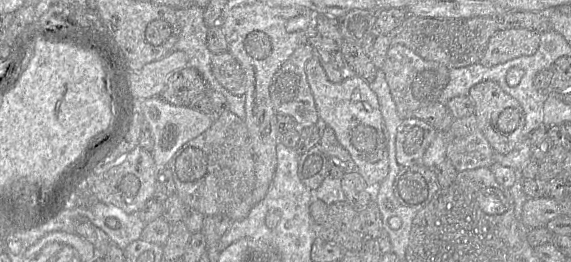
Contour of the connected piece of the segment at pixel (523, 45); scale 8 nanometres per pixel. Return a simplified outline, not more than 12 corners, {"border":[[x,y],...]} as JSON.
{"border":[[495,33],[480,59],[485,67],[535,54],[540,33]]}

